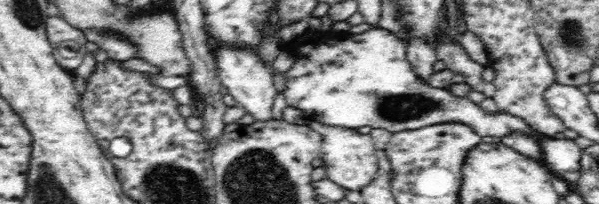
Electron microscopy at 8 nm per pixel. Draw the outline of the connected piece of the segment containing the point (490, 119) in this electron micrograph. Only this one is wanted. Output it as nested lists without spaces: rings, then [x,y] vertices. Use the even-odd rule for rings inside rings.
[[[371,28],[361,34],[341,35],[340,40],[334,43],[323,43],[321,31],[303,33],[293,43],[282,44],[295,57],[295,62],[286,71],[286,86],[283,91],[287,105],[303,111],[311,121],[325,123],[325,125],[339,125],[347,129],[369,127],[375,129],[387,129],[391,133],[421,129],[423,126],[435,125],[435,123],[462,123],[470,125],[475,133],[481,137],[507,137],[511,133],[526,133],[538,141],[542,151],[542,157],[548,169],[553,169],[553,175],[561,175],[565,181],[577,181],[579,169],[581,169],[581,147],[577,146],[569,138],[558,139],[545,136],[531,129],[527,122],[517,116],[495,112],[485,112],[479,104],[475,104],[466,96],[459,97],[451,94],[449,89],[431,87],[427,81],[417,75],[412,65],[406,58],[404,41],[398,39],[393,33],[385,29]],[[309,37],[317,37],[315,43],[303,44],[303,40]]]

